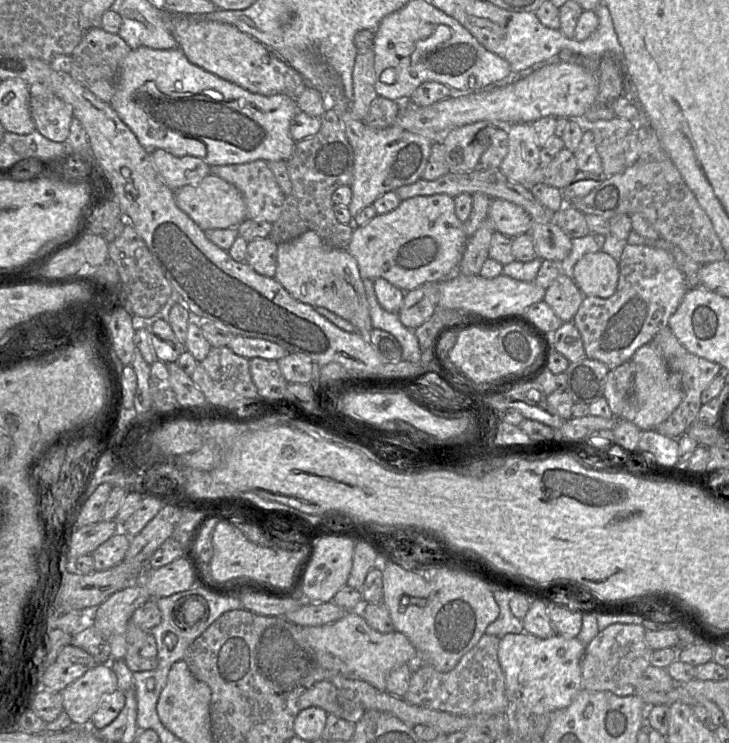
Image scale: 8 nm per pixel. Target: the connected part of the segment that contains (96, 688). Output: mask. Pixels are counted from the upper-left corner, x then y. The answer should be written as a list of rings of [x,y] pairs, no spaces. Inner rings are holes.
[[[96,664],[64,688],[64,711],[73,725],[90,725],[103,698],[117,690],[117,677],[110,664]]]

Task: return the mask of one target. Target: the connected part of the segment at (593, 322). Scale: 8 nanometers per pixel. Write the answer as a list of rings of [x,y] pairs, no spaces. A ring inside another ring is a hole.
[[[627,243],[618,266],[615,293],[609,298],[585,296],[572,320],[581,335],[586,357],[603,362],[610,370],[629,361],[638,348],[668,326],[669,318],[689,290],[674,257],[663,249]]]

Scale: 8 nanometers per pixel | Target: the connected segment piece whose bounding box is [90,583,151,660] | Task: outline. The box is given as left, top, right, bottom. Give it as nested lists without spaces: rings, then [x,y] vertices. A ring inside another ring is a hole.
[[[133,583],[113,593],[91,612],[90,624],[108,642],[112,660],[124,660],[127,624],[134,611],[149,599],[148,591]]]

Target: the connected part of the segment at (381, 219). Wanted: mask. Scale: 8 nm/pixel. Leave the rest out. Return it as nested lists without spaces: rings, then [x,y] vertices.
[[[421,195],[402,200],[394,210],[377,214],[366,224],[355,226],[347,250],[356,259],[362,279],[384,278],[406,292],[427,282],[443,281],[458,271],[468,238],[464,223],[456,216],[453,197]]]

